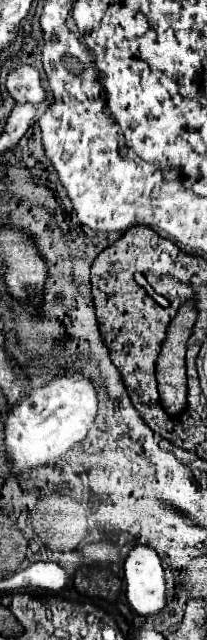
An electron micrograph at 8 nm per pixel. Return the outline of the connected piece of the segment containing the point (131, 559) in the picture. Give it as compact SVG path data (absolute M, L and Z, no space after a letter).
M136 546L124 560L128 604L140 616L158 614L166 606L164 568L158 554L148 546Z

